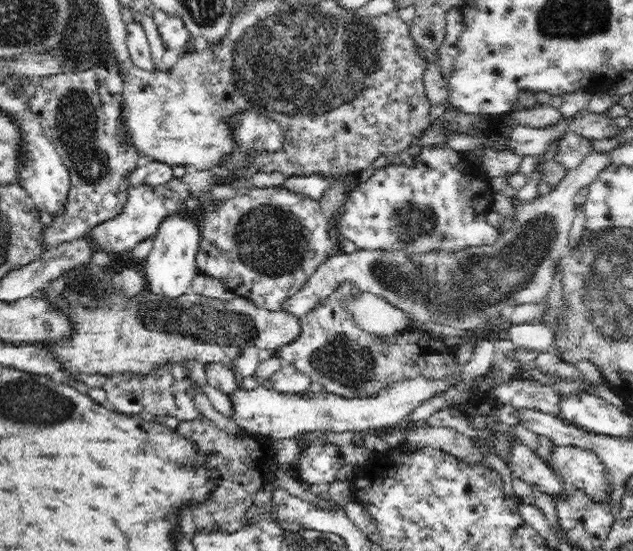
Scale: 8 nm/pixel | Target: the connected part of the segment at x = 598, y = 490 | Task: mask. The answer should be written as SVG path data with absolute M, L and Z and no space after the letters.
M554 445L547 463L565 487L580 489L593 501L611 505L611 481L605 464L595 452L573 445Z

